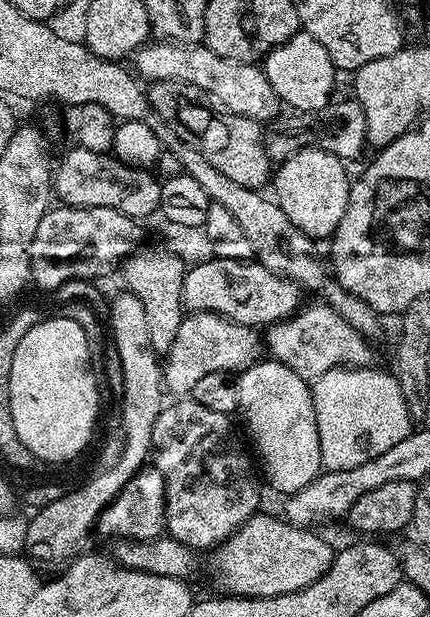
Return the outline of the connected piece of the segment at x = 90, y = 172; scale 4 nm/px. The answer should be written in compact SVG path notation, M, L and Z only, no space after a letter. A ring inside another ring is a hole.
M81 145L74 149L53 170L53 194L62 205L113 208L136 220L144 220L158 211L161 182L150 169L127 166L110 153L89 152Z

